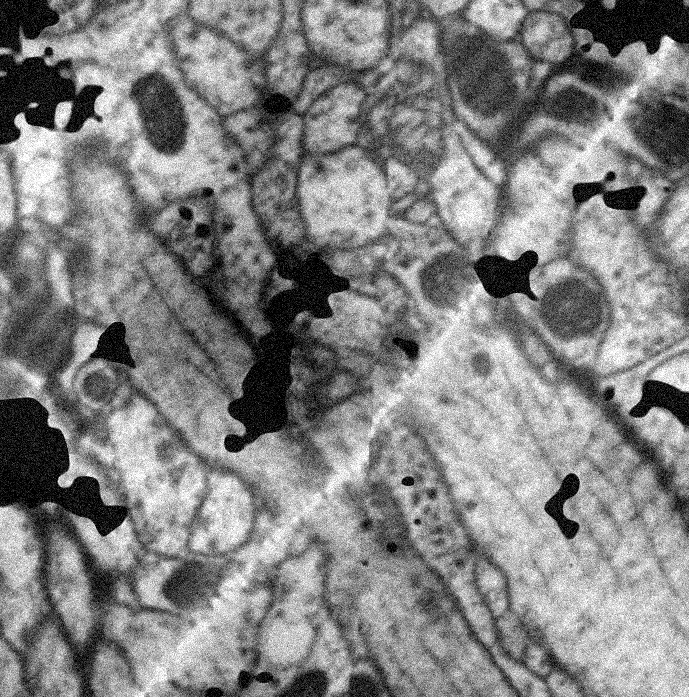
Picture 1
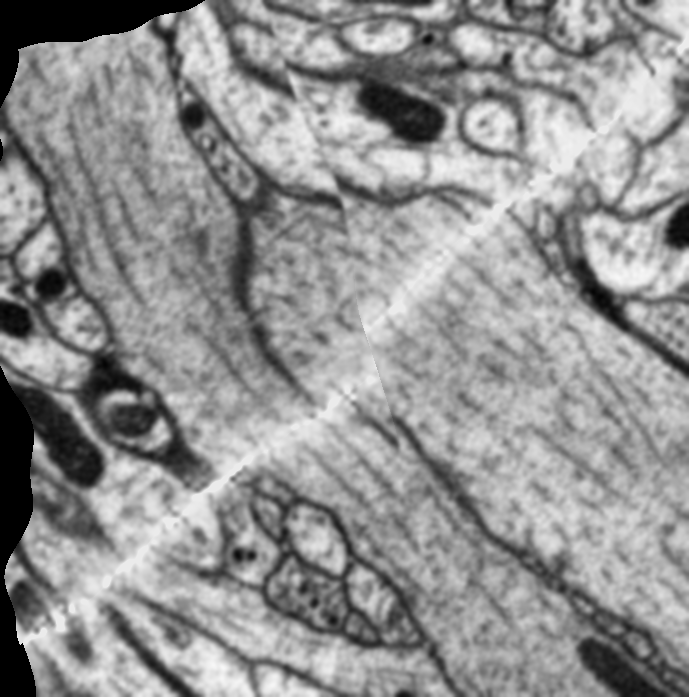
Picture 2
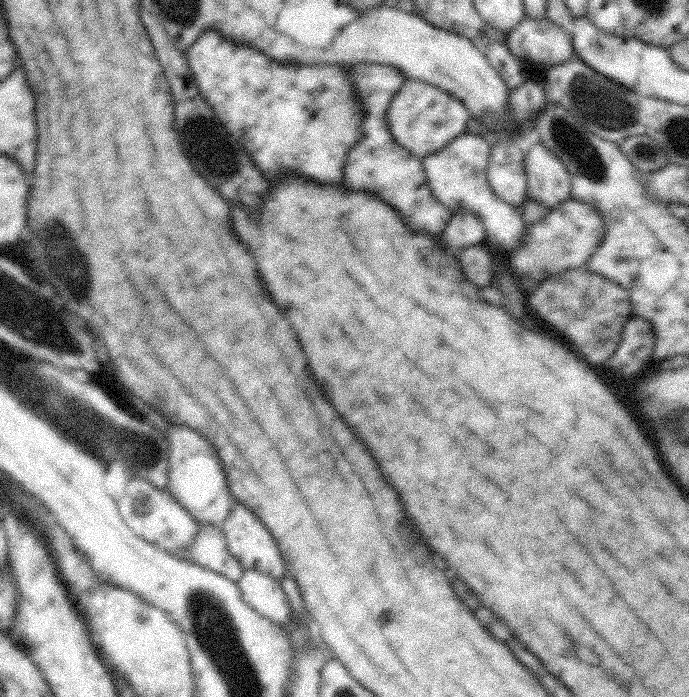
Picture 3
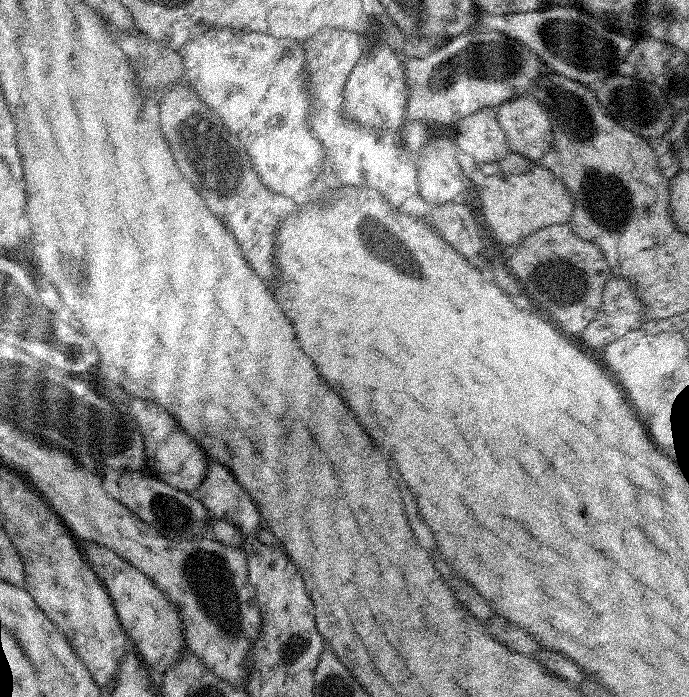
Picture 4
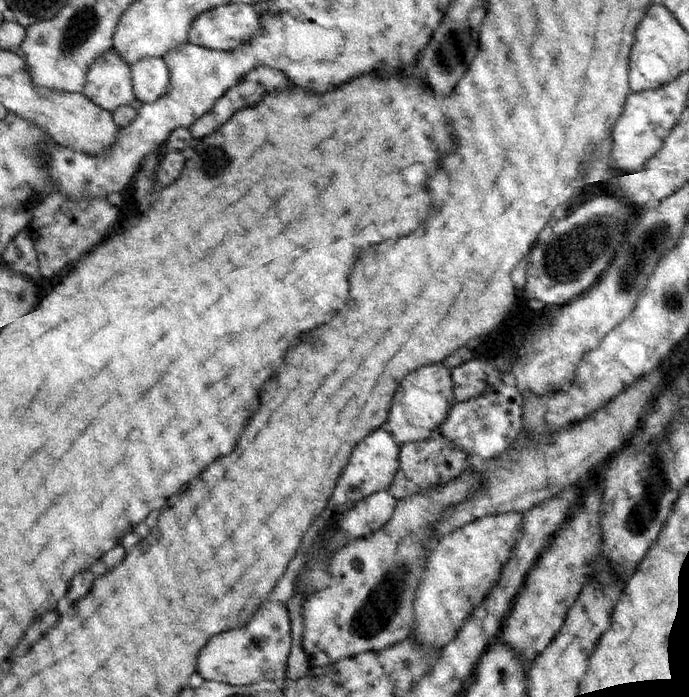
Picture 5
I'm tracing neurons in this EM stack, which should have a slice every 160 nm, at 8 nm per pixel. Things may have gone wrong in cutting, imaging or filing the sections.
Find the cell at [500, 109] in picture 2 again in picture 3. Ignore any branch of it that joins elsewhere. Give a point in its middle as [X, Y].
[420, 117]

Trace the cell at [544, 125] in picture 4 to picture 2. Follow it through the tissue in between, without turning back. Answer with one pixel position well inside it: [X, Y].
[612, 165]

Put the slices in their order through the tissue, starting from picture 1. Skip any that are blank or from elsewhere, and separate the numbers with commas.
1, 4, 3, 5, 2

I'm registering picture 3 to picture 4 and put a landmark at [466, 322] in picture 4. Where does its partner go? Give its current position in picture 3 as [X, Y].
[473, 359]

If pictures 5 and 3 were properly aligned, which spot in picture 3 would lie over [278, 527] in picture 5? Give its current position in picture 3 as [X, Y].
[332, 591]

